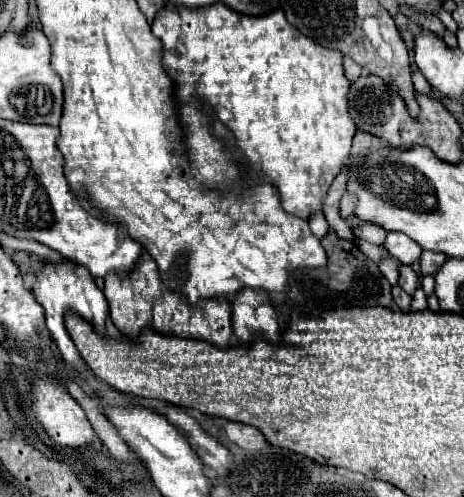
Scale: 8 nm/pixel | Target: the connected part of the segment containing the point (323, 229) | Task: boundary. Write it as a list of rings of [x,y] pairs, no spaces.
[[[317,212],[315,216],[311,216],[309,226],[311,226],[311,230],[313,230],[313,234],[315,234],[317,238],[323,238],[323,236],[327,234],[327,230],[329,230],[329,224],[327,224],[323,212]]]

